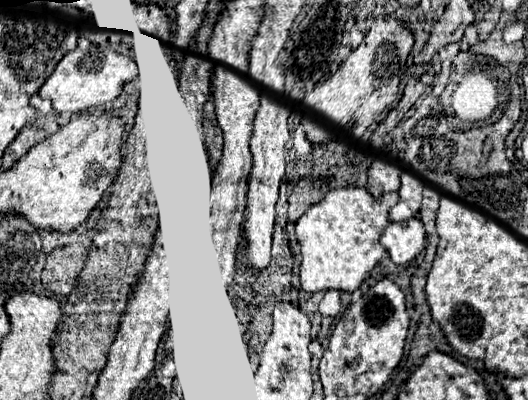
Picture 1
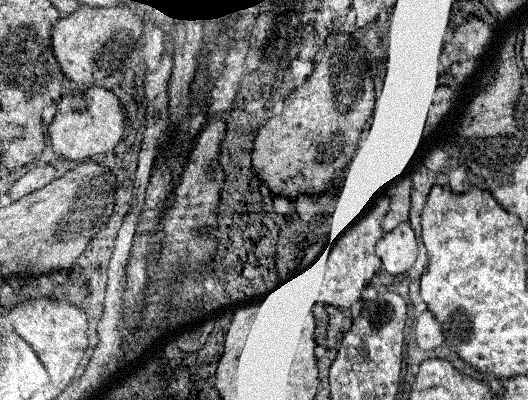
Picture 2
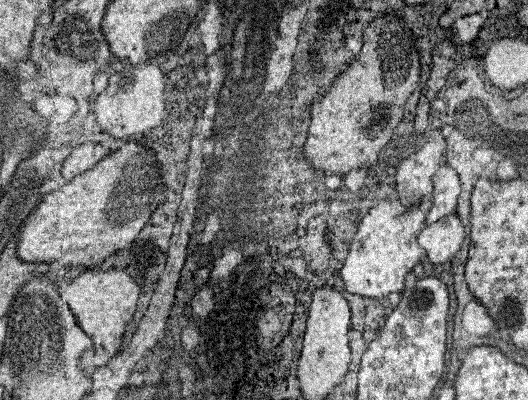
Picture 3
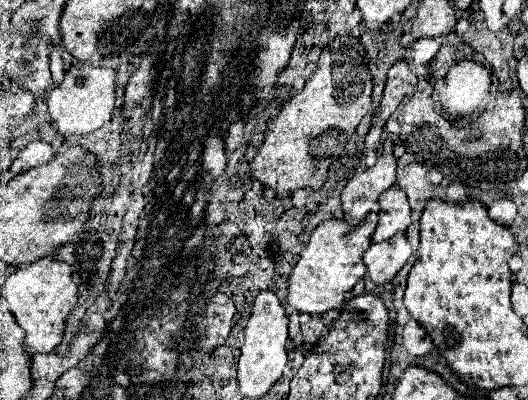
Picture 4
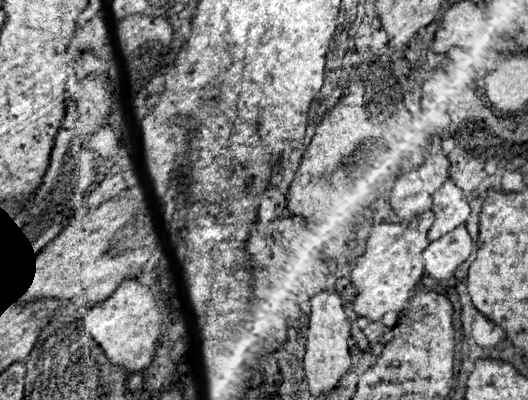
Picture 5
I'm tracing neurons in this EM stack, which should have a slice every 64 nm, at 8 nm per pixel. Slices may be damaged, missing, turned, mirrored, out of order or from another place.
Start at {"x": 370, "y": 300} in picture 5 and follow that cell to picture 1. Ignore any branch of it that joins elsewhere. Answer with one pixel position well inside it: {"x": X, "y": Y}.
{"x": 339, "y": 243}

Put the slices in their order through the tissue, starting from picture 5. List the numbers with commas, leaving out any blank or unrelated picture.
5, 4, 3, 2, 1

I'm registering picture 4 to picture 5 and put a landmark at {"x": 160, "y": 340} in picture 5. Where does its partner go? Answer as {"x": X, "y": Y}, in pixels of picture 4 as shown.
{"x": 72, "y": 315}

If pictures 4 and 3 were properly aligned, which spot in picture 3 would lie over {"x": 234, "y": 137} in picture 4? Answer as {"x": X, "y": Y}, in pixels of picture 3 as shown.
{"x": 283, "y": 129}

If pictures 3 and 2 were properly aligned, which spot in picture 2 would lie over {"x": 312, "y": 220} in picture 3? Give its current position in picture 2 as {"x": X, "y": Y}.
{"x": 261, "y": 245}

